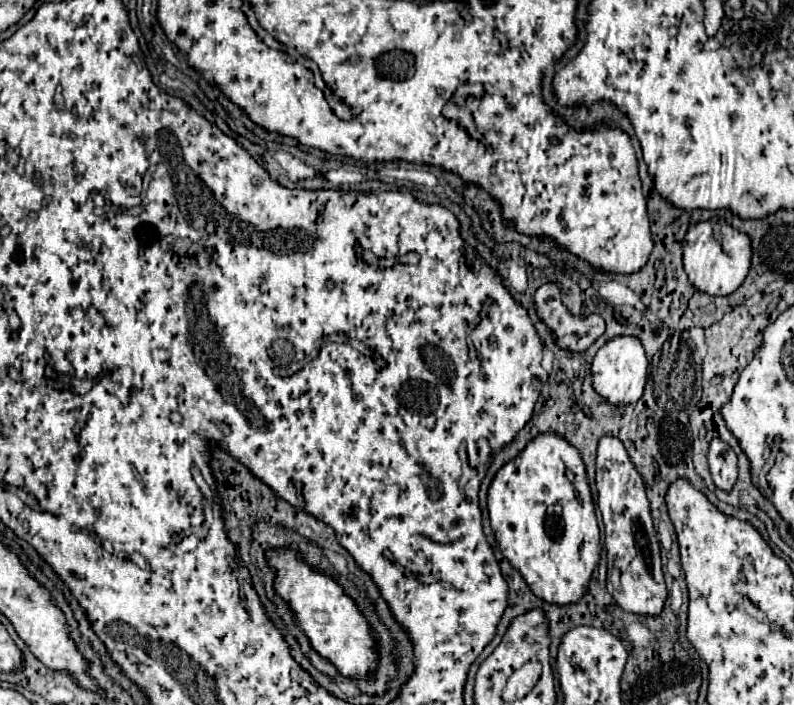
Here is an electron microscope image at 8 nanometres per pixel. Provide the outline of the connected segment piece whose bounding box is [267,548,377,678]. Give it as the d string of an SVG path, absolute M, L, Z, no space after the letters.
M287 548L269 550L267 558L277 568L275 588L279 596L293 608L297 622L309 636L313 648L321 656L329 658L343 676L367 678L377 668L377 654L373 652L375 642L371 638L371 628L361 616L357 604L345 596L343 588L331 576L317 574L305 562L301 562L297 552Z

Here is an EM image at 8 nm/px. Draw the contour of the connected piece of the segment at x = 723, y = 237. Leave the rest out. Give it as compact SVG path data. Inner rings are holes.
M703 220L691 224L683 238L683 264L689 280L701 292L727 296L739 288L751 266L751 236L741 234L725 220Z

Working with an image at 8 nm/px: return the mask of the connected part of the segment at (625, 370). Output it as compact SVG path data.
M615 336L607 340L593 358L593 388L611 404L633 404L643 396L647 382L647 356L643 344L635 336Z

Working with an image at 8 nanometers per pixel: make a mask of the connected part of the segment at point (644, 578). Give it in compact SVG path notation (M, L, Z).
M603 436L597 446L597 492L599 510L605 524L605 550L607 550L607 590L615 602L635 614L659 616L667 588L661 572L659 542L651 520L649 500L645 496L645 484L635 470L623 442L615 436Z

